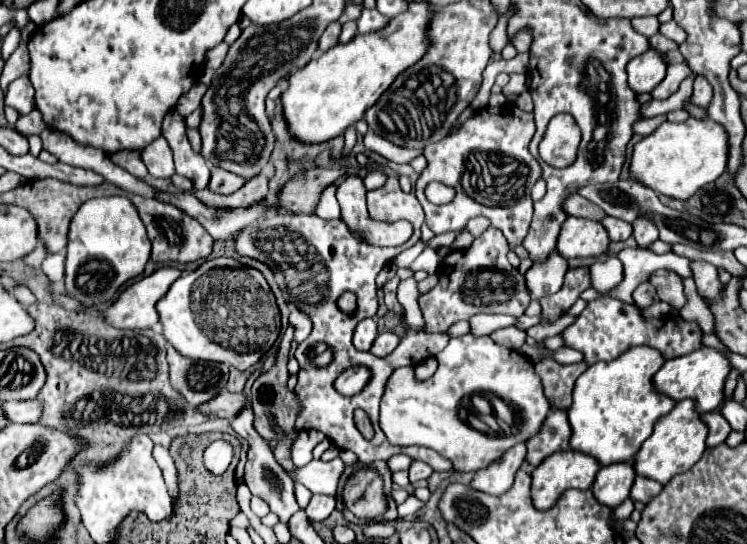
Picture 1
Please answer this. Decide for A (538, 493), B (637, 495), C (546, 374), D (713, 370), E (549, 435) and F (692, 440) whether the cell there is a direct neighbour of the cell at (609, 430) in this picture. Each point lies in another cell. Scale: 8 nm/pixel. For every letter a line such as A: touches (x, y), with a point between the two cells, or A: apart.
A: touches (587, 455)
B: apart
C: touches (573, 387)
D: touches (656, 391)
E: touches (570, 429)
F: touches (652, 431)

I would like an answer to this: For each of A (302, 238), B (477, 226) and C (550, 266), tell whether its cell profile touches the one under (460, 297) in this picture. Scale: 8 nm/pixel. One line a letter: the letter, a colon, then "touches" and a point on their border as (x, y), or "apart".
A: touches (434, 332)
B: touches (483, 232)
C: touches (527, 286)

